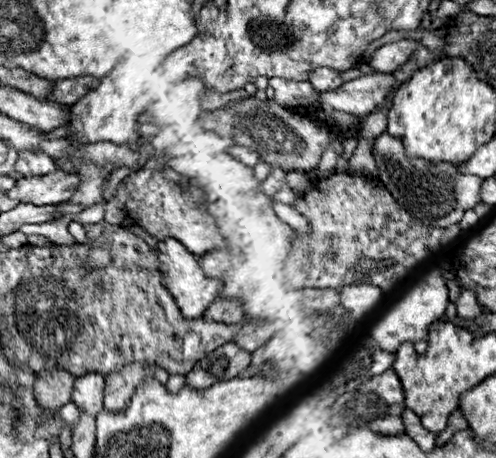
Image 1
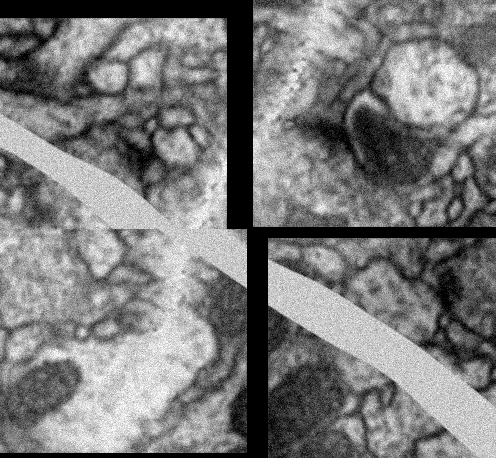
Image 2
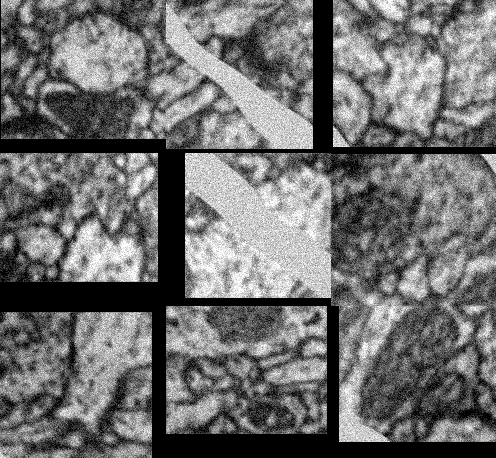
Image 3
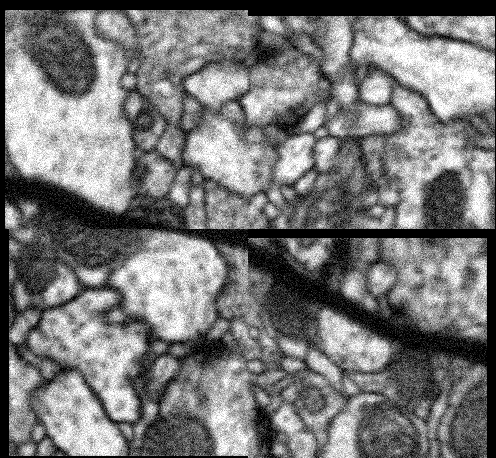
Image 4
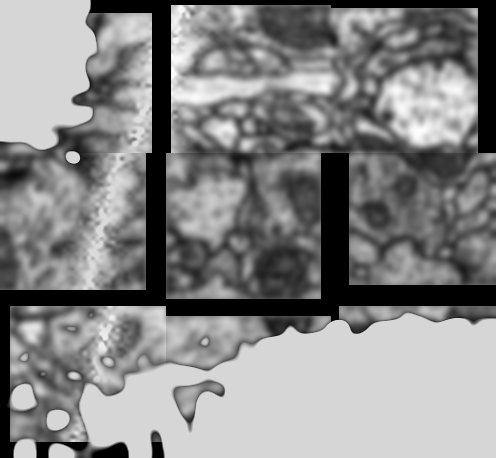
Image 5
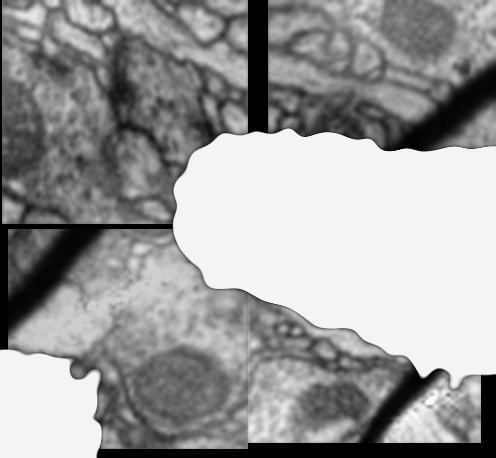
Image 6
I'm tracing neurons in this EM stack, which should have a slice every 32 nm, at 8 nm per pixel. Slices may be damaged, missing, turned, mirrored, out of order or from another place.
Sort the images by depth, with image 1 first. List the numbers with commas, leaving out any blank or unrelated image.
1, 4, 2, 3, 6, 5

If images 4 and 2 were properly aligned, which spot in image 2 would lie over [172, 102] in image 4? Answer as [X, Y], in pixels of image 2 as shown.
[118, 290]

